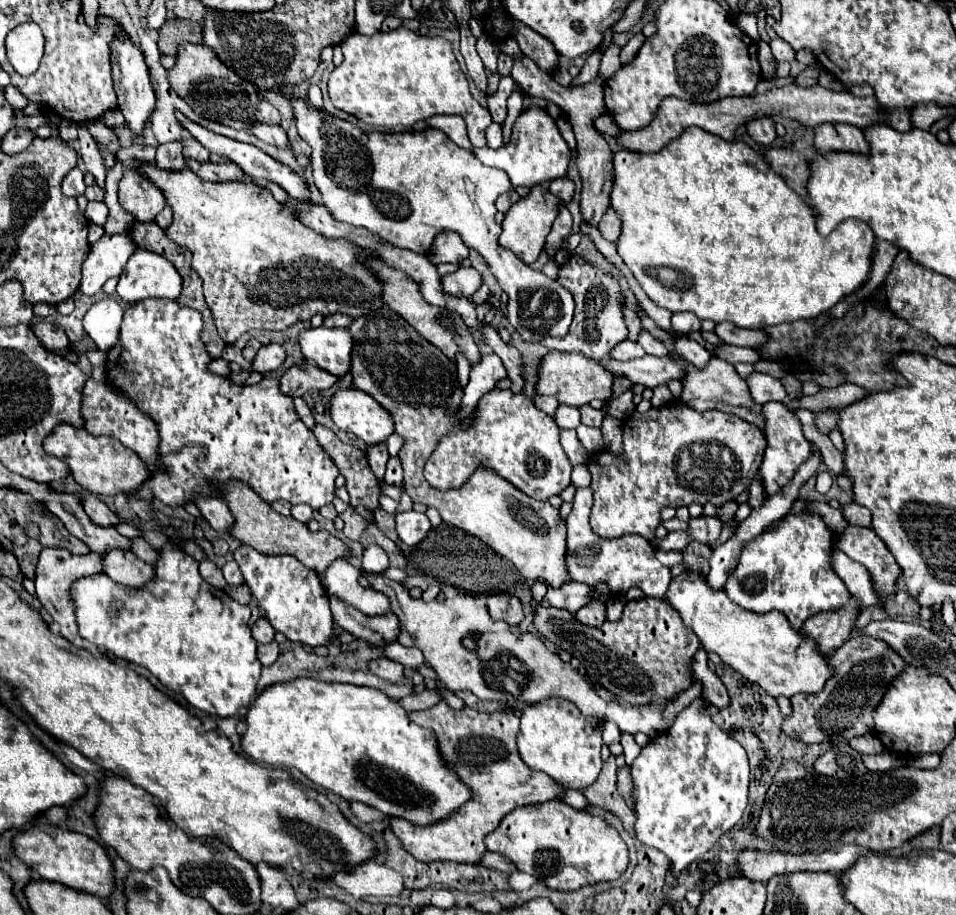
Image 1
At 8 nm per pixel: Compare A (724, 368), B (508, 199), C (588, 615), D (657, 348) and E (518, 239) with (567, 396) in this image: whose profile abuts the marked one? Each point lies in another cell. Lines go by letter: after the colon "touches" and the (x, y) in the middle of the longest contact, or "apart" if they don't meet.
A: apart
B: apart
C: apart
D: apart
E: apart

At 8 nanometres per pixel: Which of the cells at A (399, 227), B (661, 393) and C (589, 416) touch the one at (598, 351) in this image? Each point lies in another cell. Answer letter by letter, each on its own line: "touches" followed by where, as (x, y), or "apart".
A: touches (572, 315)
B: apart
C: apart

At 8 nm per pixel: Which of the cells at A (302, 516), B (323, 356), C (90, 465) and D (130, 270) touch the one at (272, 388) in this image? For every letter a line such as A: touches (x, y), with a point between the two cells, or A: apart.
A: touches (304, 504)
B: apart
C: touches (146, 481)
D: touches (154, 297)

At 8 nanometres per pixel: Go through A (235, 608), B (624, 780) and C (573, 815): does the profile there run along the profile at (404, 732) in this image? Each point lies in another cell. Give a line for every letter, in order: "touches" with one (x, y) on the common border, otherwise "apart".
A: touches (251, 702)
B: apart
C: apart

